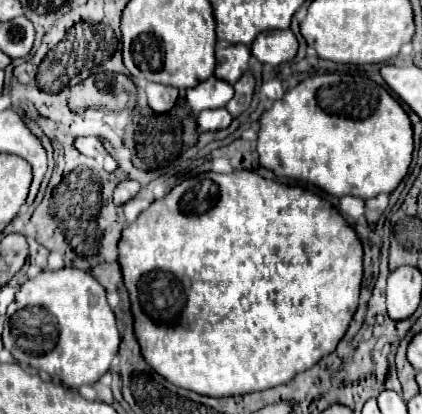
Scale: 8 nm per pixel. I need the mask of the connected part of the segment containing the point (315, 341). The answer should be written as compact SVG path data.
M234 170L230 174L204 172L196 178L184 180L176 188L172 188L162 200L152 202L122 232L122 240L118 242L118 252L120 252L118 262L122 268L124 284L132 302L132 314L136 320L134 332L140 342L144 360L154 370L158 370L158 374L168 382L204 396L238 396L238 394L268 390L290 382L296 374L310 370L324 356L332 354L354 318L354 312L358 308L362 274L364 274L362 244L354 228L340 216L340 212L330 202L326 202L324 198L320 198L308 188L266 180L250 170Z

